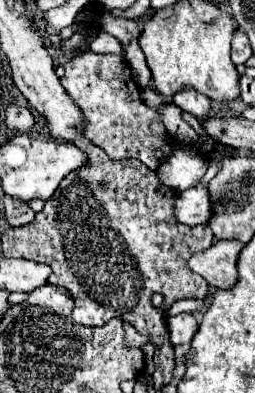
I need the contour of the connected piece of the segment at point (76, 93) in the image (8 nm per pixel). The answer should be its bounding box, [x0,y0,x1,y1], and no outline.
[61,47,173,169]

